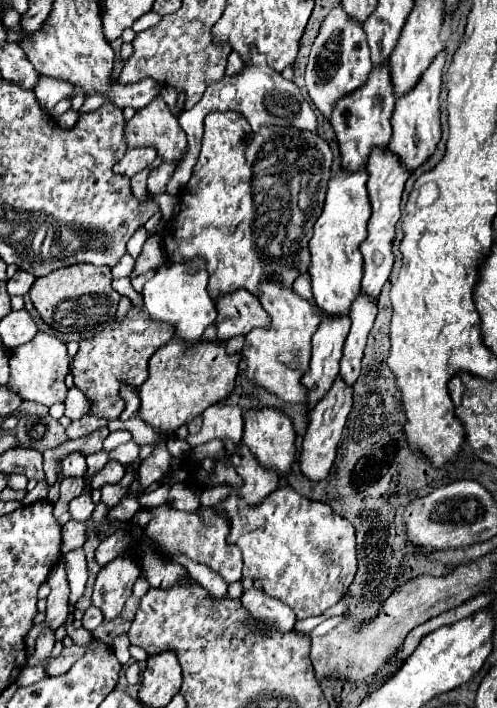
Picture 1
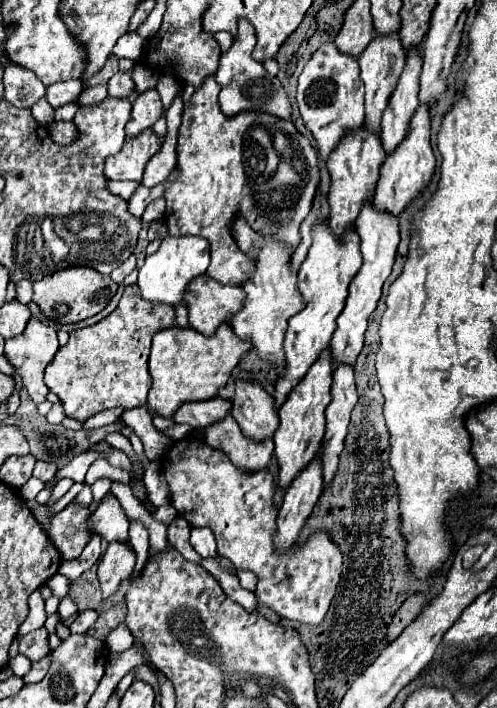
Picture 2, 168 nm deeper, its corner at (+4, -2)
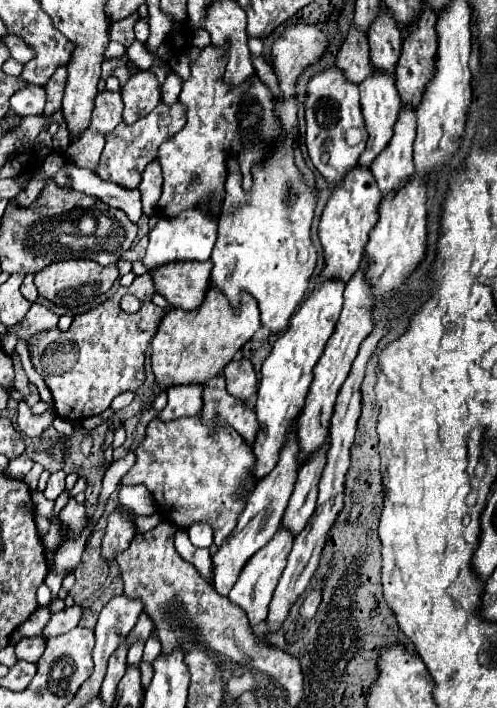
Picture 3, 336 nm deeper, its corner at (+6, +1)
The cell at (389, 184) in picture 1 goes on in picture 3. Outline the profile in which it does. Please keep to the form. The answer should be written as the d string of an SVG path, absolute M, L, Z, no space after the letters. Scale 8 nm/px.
M363 260L359 272L345 286L345 304L343 304L341 318L337 322L333 336L329 338L329 342L325 346L323 356L319 358L319 362L315 366L315 378L313 378L311 388L309 388L307 402L297 416L297 436L299 436L297 438L297 442L299 442L297 460L299 460L299 464L307 462L307 458L311 454L315 454L319 448L325 446L325 442L329 438L329 420L331 420L331 414L333 414L337 392L339 392L341 384L345 382L345 376L349 374L349 364L353 364L353 356L357 356L357 348L361 346L361 340L373 328L373 320L371 320L371 314L369 314L369 292L367 292L367 288L369 288L369 282L365 282L365 260Z

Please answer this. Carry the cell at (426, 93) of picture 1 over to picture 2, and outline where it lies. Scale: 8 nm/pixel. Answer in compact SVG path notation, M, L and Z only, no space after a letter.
M419 103L415 115L409 121L407 137L395 147L393 153L387 155L385 163L381 165L381 177L375 187L375 205L393 213L395 217L407 207L407 203L417 197L417 193L429 183L433 169L435 169L435 155L431 149L431 133L429 133L429 105Z

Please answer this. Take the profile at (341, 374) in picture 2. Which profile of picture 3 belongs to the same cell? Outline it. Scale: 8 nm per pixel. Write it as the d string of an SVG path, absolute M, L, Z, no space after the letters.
M327 444L327 448L317 452L317 456L313 456L313 460L309 460L309 464L303 464L299 468L297 484L293 488L293 494L289 498L285 514L281 518L281 526L287 528L293 536L297 536L307 526L307 522L315 510L317 480L321 476L321 468L325 468L327 450L329 450L329 444Z

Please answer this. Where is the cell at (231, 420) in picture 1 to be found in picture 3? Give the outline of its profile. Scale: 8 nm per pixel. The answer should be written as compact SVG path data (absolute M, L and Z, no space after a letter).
M177 384L167 390L167 406L161 410L161 420L175 420L181 416L195 416L203 408L199 384Z

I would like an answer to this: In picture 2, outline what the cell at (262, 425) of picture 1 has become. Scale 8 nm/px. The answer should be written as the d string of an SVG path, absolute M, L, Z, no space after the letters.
M237 381L231 415L239 423L243 435L251 441L271 441L279 427L275 399L253 381Z

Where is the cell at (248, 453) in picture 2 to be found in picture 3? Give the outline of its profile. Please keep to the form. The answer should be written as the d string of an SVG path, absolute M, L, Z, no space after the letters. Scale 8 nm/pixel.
M215 376L203 384L203 420L211 424L215 414L221 424L233 426L249 444L253 444L253 436L257 436L255 412L225 390L223 376Z

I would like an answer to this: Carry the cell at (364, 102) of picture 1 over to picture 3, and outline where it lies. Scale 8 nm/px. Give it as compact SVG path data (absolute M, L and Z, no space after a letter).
M353 168L353 172L349 172L349 176L345 176L345 180L333 190L319 222L319 238L325 254L325 266L317 282L325 282L325 280L349 282L351 276L359 270L369 240L369 232L377 224L379 202L381 202L381 194L377 190L373 174L365 172L363 168Z

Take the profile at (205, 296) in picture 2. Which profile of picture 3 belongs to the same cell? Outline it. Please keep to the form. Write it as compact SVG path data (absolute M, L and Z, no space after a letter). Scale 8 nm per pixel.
M177 262L177 264L165 264L161 268L155 268L151 274L155 292L159 292L171 306L183 308L183 310L195 310L209 288L209 272L211 262Z

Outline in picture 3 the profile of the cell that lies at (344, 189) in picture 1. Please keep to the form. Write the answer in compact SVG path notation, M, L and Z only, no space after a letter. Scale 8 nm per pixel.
M327 280L325 284L319 284L319 288L309 294L307 302L291 316L285 334L275 340L271 354L263 362L255 404L255 414L259 422L259 432L253 442L255 466L251 468L255 484L263 480L279 462L279 452L287 440L289 428L305 404L309 384L313 380L313 368L321 358L323 348L339 320L343 306L343 288L345 284L339 280Z

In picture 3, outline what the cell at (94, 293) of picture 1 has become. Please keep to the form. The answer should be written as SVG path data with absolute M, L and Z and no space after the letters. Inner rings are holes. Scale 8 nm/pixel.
M65 260L65 262L49 264L41 272L37 272L35 274L35 286L39 290L39 296L51 300L53 304L59 304L59 306L65 306L65 308L75 308L75 306L87 304L89 294L91 294L91 300L103 296L113 286L113 282L117 278L119 278L117 264L101 266L93 260ZM83 300L87 300L87 302L83 302Z

